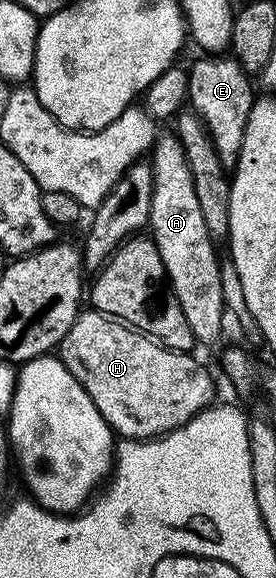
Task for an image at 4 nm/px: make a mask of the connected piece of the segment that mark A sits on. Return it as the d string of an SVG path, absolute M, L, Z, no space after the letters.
M174 134L157 135L150 152L150 163L150 239L158 246L158 254L162 254L168 283L172 285L172 292L178 298L178 306L182 306L182 314L186 314L190 330L194 330L194 338L201 345L212 344L224 328L226 314L222 278L219 277L221 257L216 256L217 245L206 230L206 218L202 218L202 206L198 206L198 194L194 194L194 178L190 174L190 166L186 162L180 139Z

